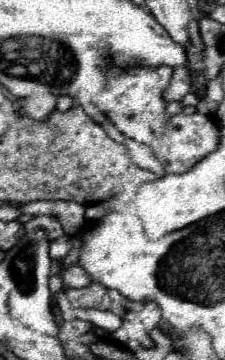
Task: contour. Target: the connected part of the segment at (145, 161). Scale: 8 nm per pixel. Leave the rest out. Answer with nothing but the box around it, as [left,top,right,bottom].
[123,139,165,177]

